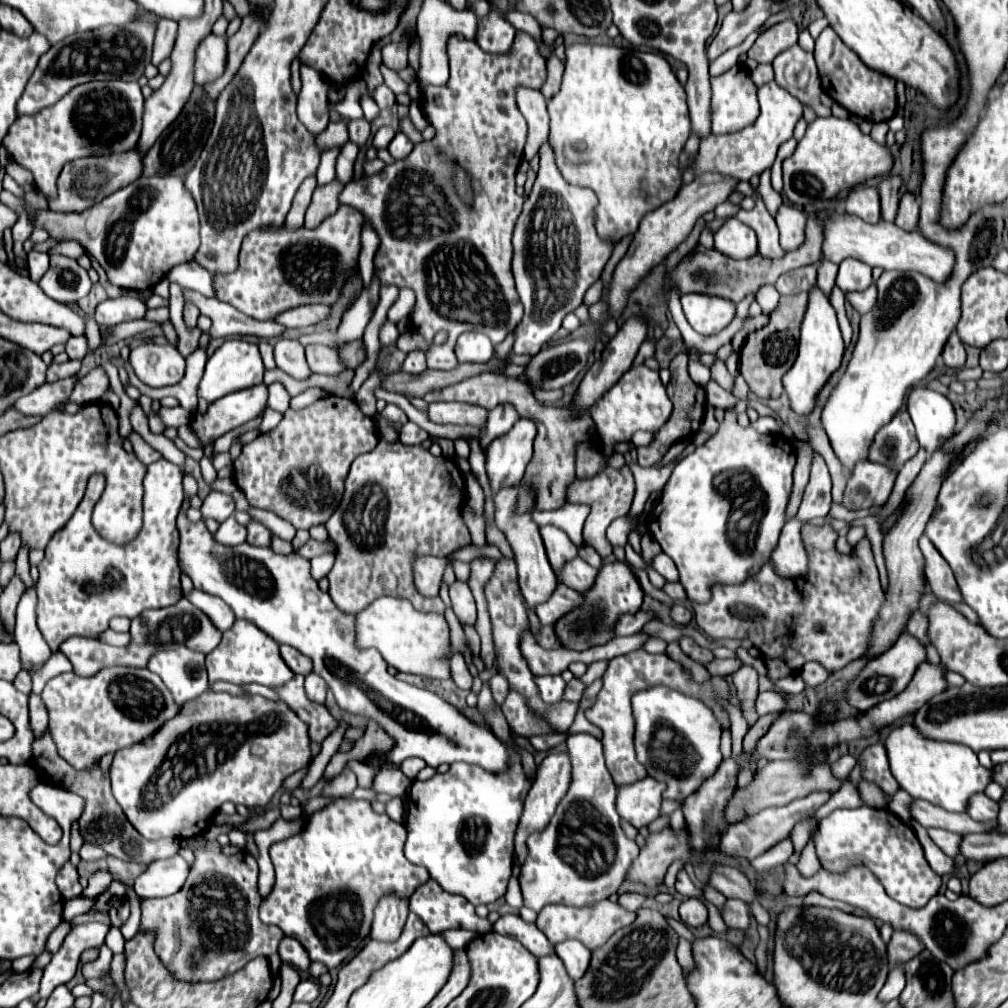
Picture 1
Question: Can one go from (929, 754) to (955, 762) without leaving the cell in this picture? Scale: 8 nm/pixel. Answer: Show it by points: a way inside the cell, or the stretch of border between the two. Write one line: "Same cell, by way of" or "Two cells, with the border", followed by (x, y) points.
Same cell, by way of (942, 763)

